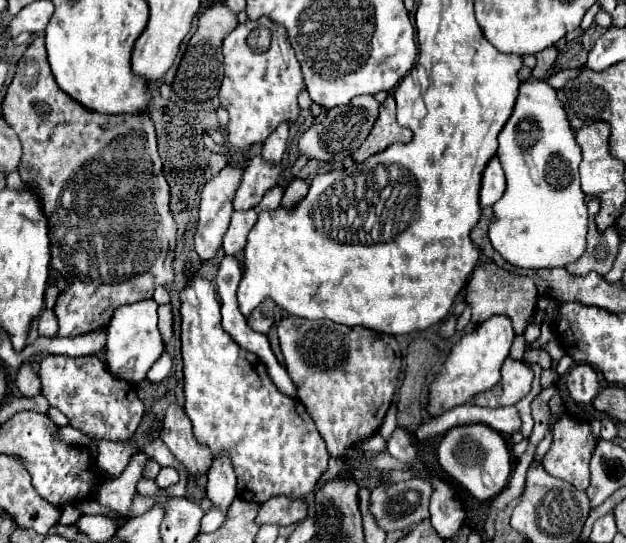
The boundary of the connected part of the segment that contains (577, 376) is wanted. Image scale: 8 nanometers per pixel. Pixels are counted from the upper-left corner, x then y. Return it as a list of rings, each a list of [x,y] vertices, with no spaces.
[[[590,364],[574,366],[568,372],[566,386],[576,402],[592,402],[600,390],[600,378],[596,368],[592,368]]]

